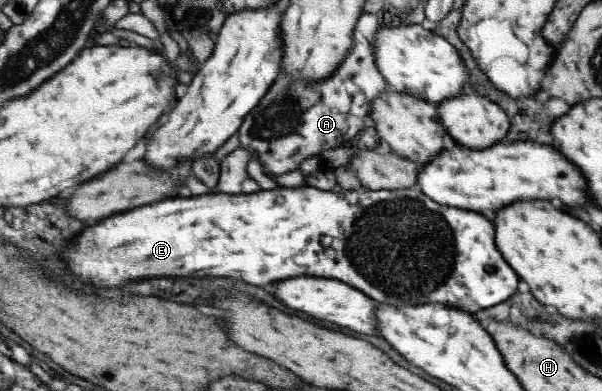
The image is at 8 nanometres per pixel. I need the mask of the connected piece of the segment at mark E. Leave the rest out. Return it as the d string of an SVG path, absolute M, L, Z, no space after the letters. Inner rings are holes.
M283 181L274 189L266 191L260 190L254 195L234 195L227 193L207 193L196 195L195 197L182 195L173 196L162 203L146 205L140 209L132 209L128 213L110 217L90 229L86 229L80 235L80 241L74 249L70 249L66 255L70 259L70 271L76 277L82 277L84 283L94 283L98 287L108 285L108 287L124 287L122 283L126 281L136 281L136 279L146 279L146 277L156 277L156 275L184 275L184 277L204 277L204 275L220 275L220 277L234 277L234 279L244 279L252 285L266 285L266 283L278 283L290 277L324 277L326 279L336 279L353 285L356 289L361 289L375 301L382 301L388 305L422 305L429 303L439 303L440 305L454 305L454 309L466 309L466 313L474 313L478 309L492 307L504 299L508 299L518 285L516 273L502 261L500 253L494 247L492 235L494 229L488 219L484 219L478 213L470 213L466 209L454 209L446 205L438 205L430 201L421 191L414 189L385 189L385 190L332 190L326 191L317 187L300 186L295 188L291 183Z

